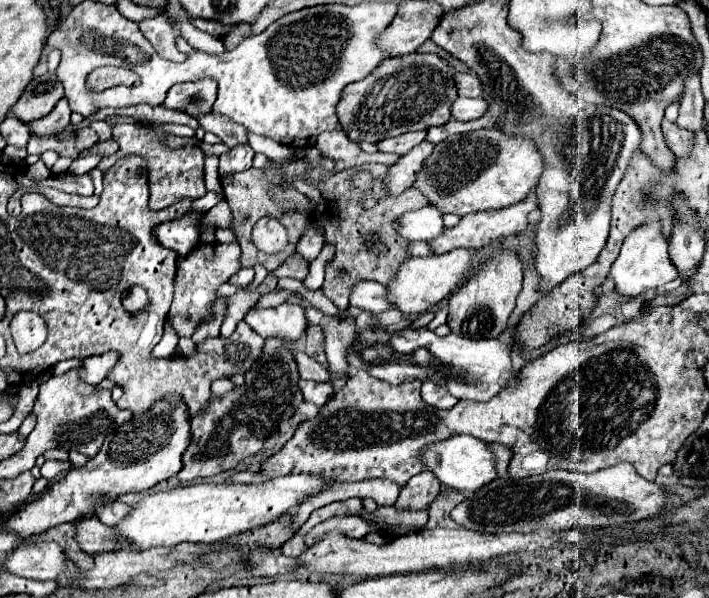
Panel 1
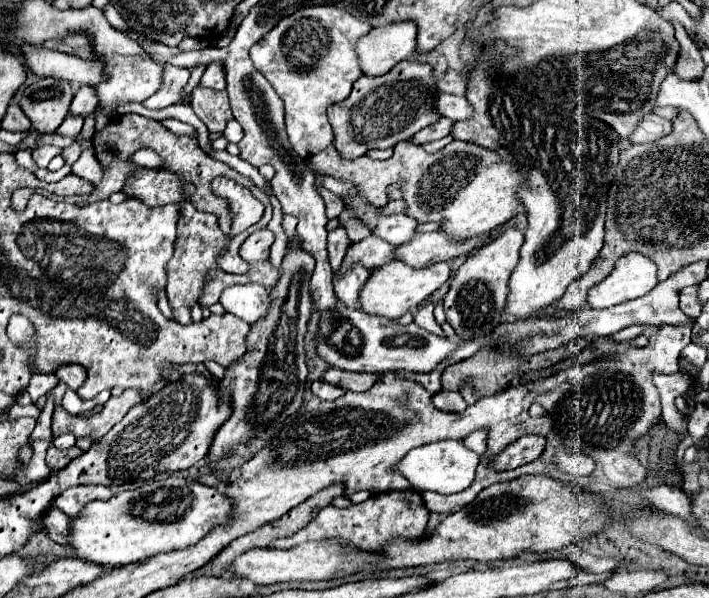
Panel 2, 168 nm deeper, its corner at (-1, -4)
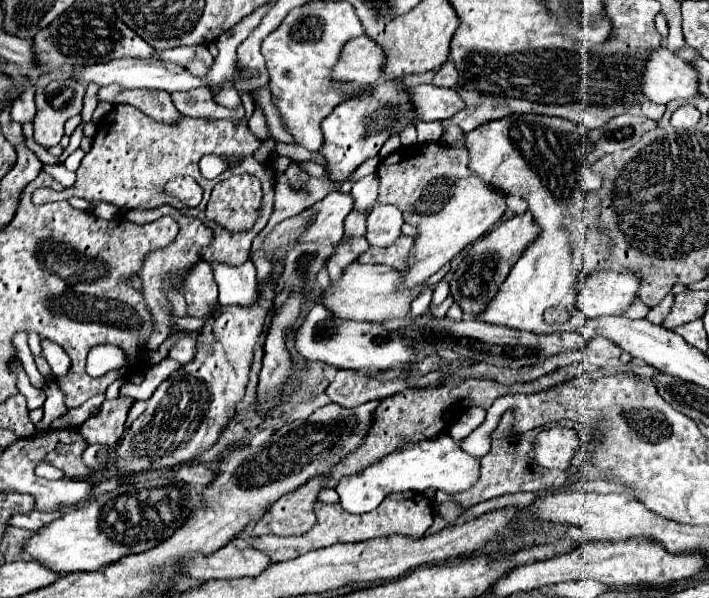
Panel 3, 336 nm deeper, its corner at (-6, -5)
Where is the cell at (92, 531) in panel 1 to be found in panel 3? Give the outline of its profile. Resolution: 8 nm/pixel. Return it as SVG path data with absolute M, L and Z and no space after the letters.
M33 511L31 515L21 515L17 513L13 519L11 519L11 525L13 527L23 527L23 529L29 529L29 531L37 531L41 529L43 525L51 523L53 519L57 519L61 513L43 513L43 511Z

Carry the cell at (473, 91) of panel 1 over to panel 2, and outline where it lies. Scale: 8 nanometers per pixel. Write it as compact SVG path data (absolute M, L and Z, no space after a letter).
M450 68L436 84L438 84L438 90L440 90L440 92L446 92L446 94L466 96L466 92L468 92L466 80L464 80L456 70L452 70L452 68Z

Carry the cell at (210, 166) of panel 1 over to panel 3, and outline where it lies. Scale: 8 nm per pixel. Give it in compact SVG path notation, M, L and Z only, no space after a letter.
M107 85L101 87L99 101L109 101L113 105L129 103L161 123L175 123L181 117L181 113L171 103L171 95L153 89L123 89L119 85Z

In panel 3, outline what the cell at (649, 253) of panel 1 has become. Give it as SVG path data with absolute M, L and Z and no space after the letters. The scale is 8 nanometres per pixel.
M583 269L577 275L575 307L589 319L601 315L619 315L637 297L641 279L637 273L595 271L585 277Z

